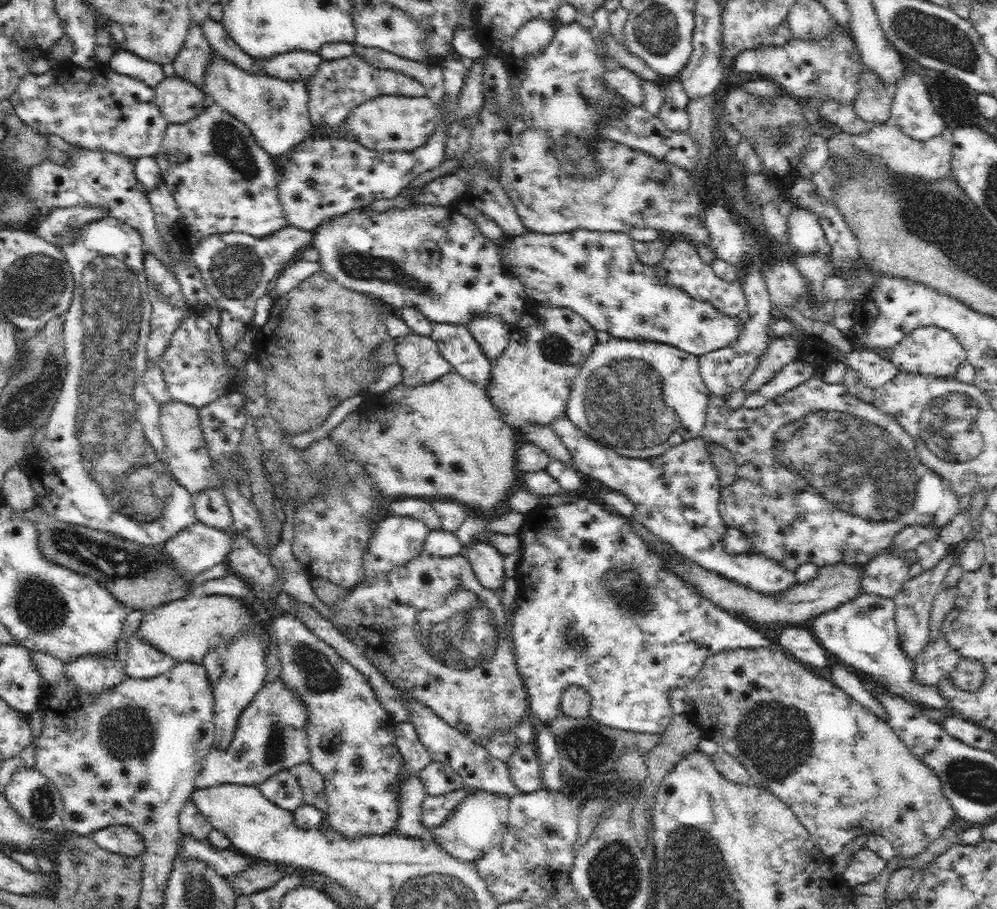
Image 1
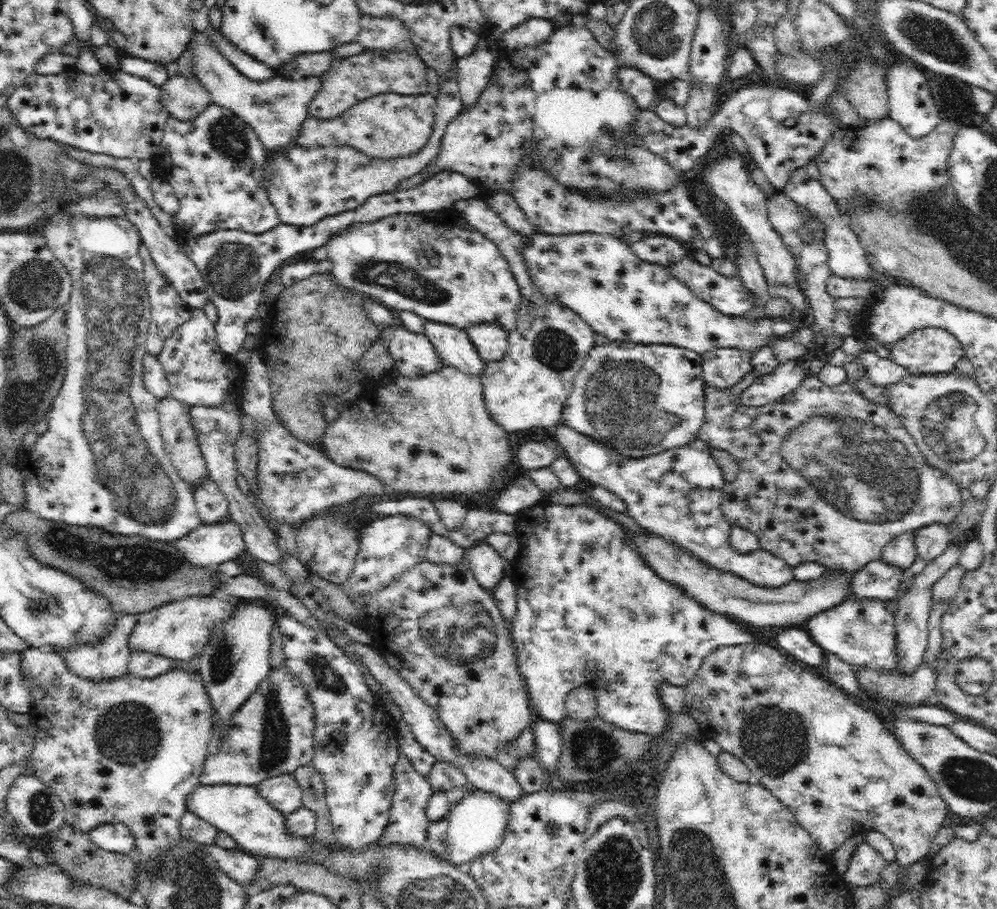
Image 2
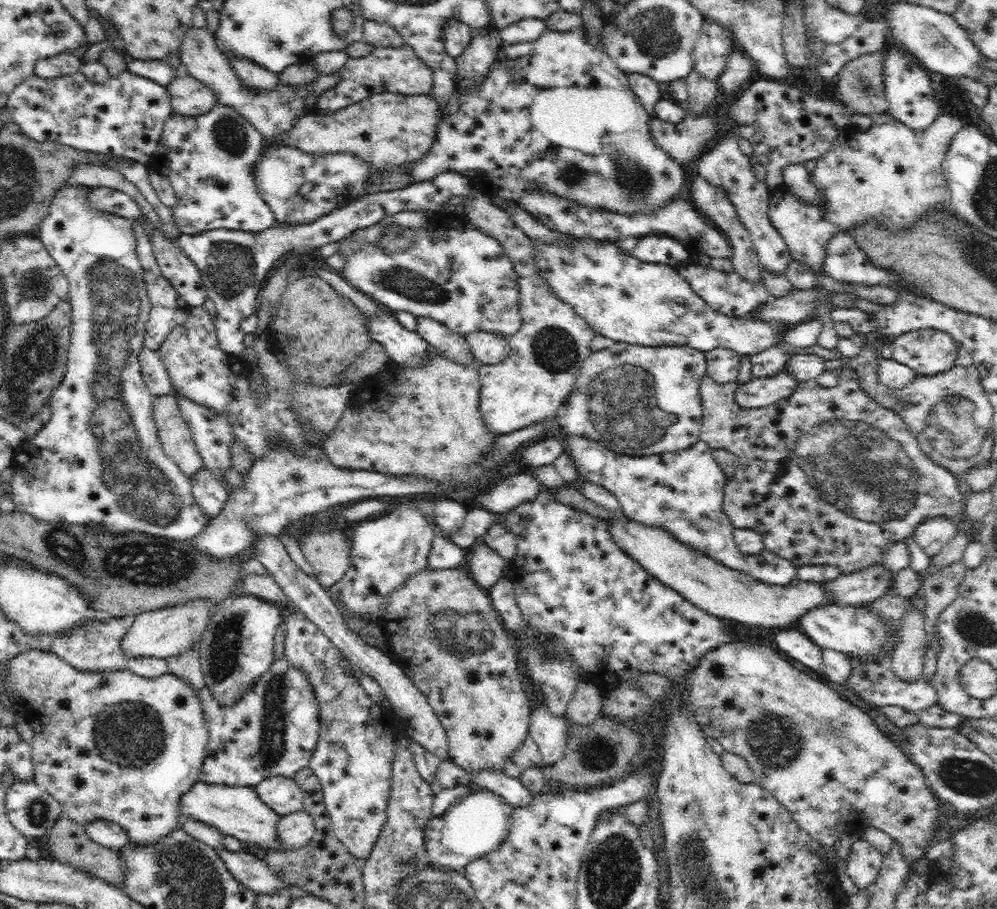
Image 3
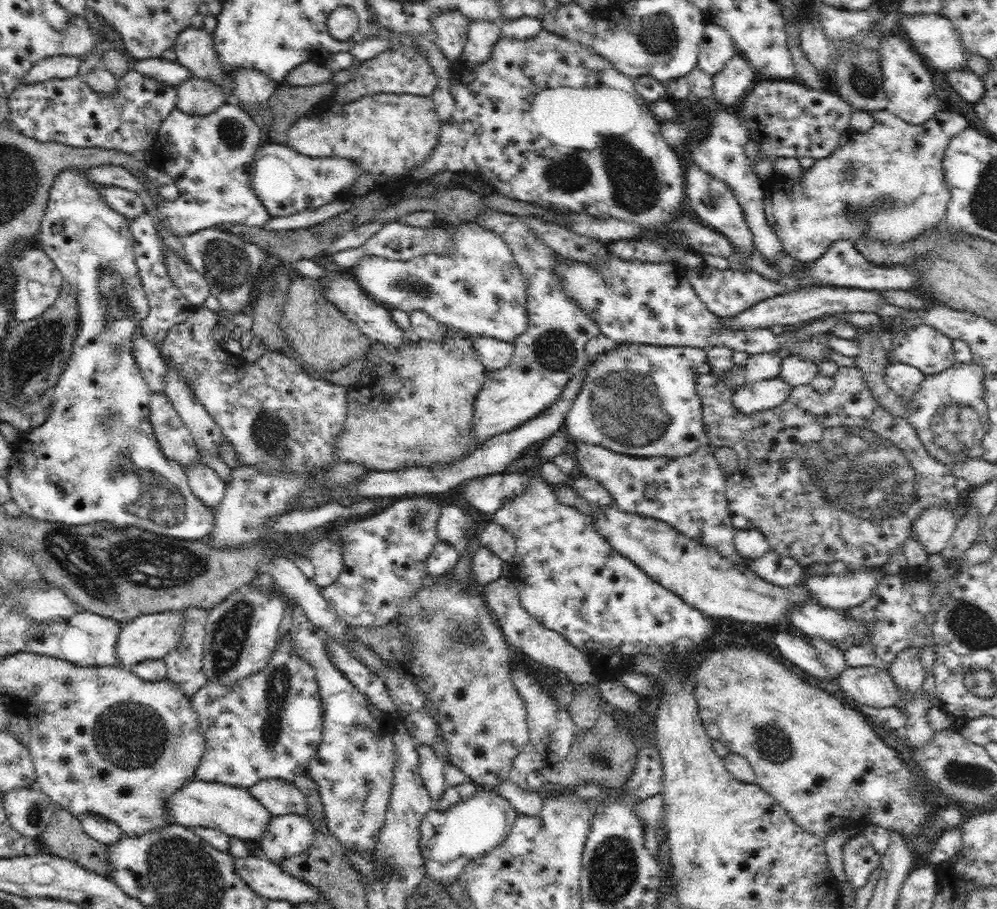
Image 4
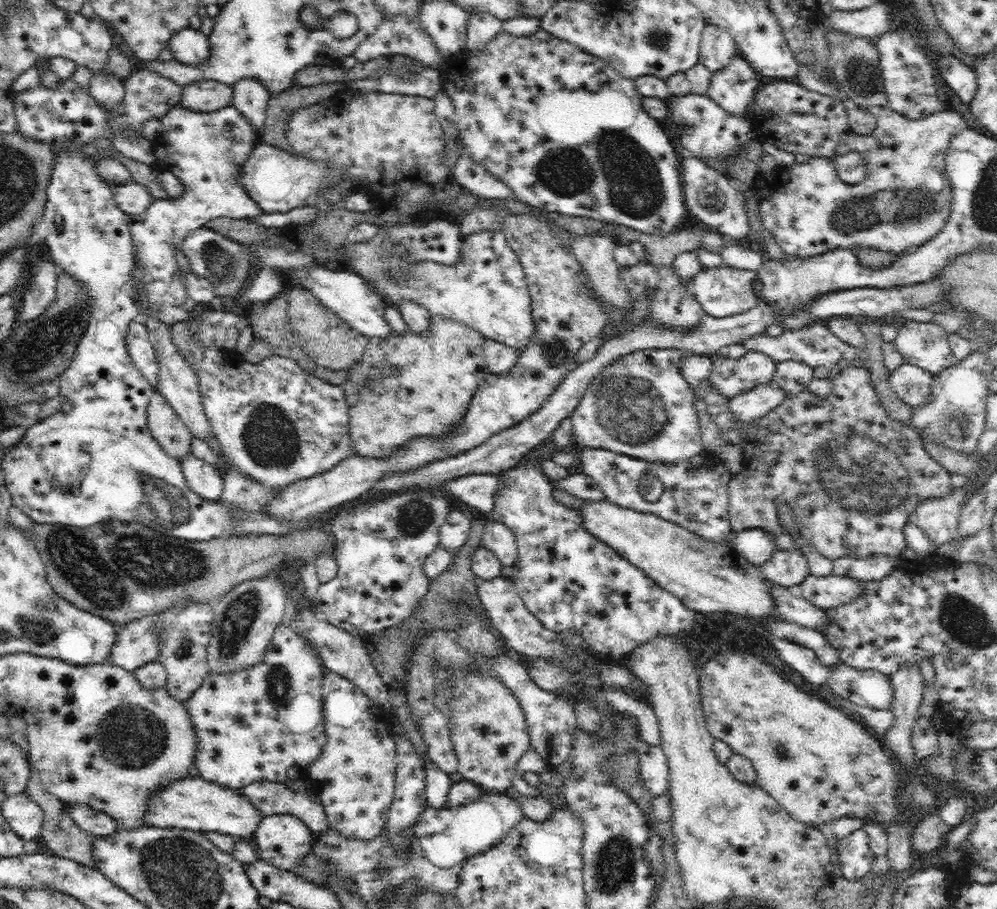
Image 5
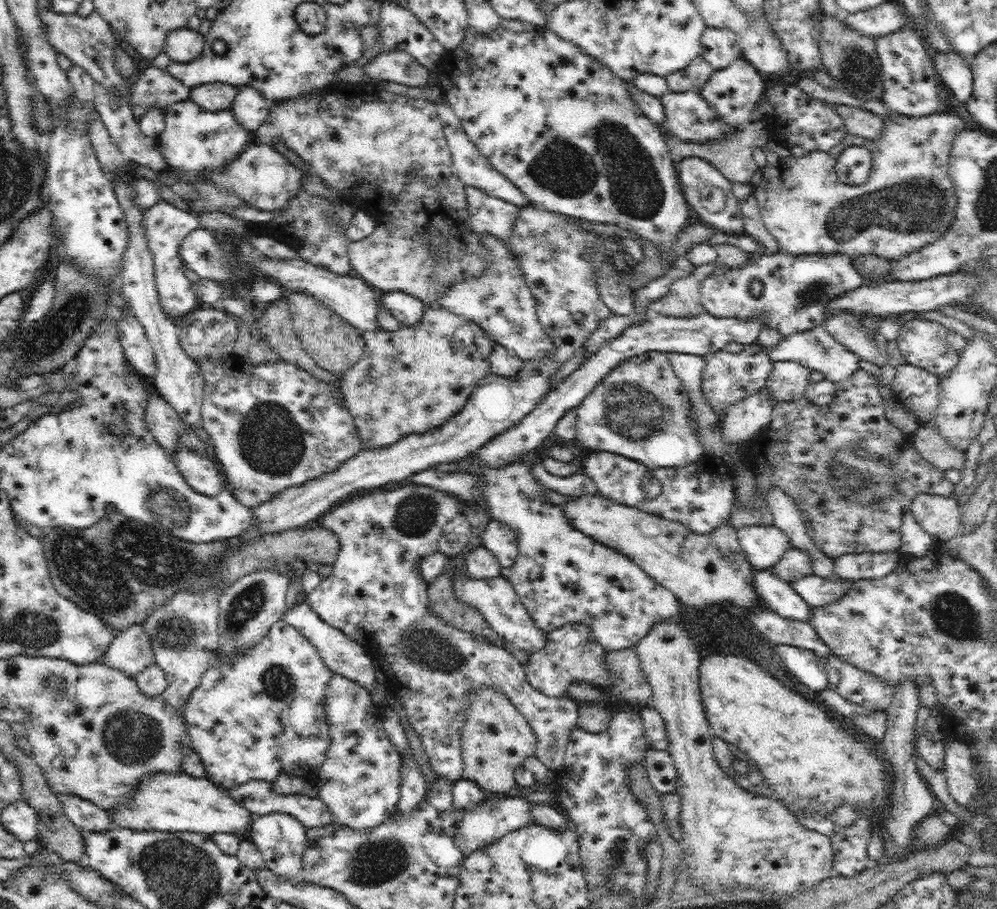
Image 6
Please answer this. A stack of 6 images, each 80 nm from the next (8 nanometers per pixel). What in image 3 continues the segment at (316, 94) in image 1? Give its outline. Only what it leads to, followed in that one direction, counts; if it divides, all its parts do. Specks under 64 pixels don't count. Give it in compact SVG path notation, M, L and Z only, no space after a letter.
M405 43L396 48L374 47L367 55L349 58L337 73L339 76L338 84L333 89L322 93L315 104L315 108L320 110L320 115L336 113L336 110L342 110L346 106L356 104L356 102L360 102L360 100L364 100L364 98L368 98L372 94L391 92L408 95L428 95L433 90L433 70L415 53L410 45Z

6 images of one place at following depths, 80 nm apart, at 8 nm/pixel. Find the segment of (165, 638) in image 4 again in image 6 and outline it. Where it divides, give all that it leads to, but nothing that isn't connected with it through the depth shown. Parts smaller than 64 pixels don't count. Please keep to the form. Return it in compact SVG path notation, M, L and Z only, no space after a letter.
M142 622L128 625L123 631L115 633L110 646L98 662L114 670L124 671L134 677L147 666L154 664L154 649L142 627Z

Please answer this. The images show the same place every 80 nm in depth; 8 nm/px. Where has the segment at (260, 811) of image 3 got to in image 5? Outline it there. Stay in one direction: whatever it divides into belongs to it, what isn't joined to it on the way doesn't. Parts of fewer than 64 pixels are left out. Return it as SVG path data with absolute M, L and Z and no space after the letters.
M200 776L180 778L171 786L157 789L149 799L149 810L145 826L168 829L178 828L196 832L218 832L230 834L236 839L254 835L264 816L254 808L250 800L239 791L222 787L216 782L206 781Z

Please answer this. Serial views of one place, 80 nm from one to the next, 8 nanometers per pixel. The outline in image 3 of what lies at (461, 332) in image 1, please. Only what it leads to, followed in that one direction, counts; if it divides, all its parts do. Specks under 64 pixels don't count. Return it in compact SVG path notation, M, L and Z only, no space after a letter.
M417 318L417 334L429 345L452 362L468 366L475 362L469 343L462 334L451 332L448 327L432 318Z

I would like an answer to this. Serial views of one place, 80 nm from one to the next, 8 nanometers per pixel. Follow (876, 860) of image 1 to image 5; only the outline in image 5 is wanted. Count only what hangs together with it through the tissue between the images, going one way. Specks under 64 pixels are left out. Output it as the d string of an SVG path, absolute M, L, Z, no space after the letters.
M862 829L856 830L846 838L838 841L837 855L844 878L858 879L871 872L876 858L869 849L869 836Z

